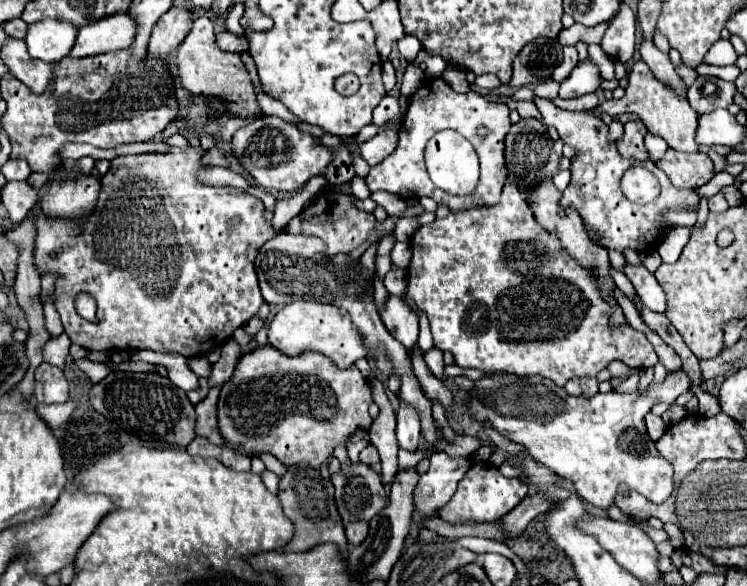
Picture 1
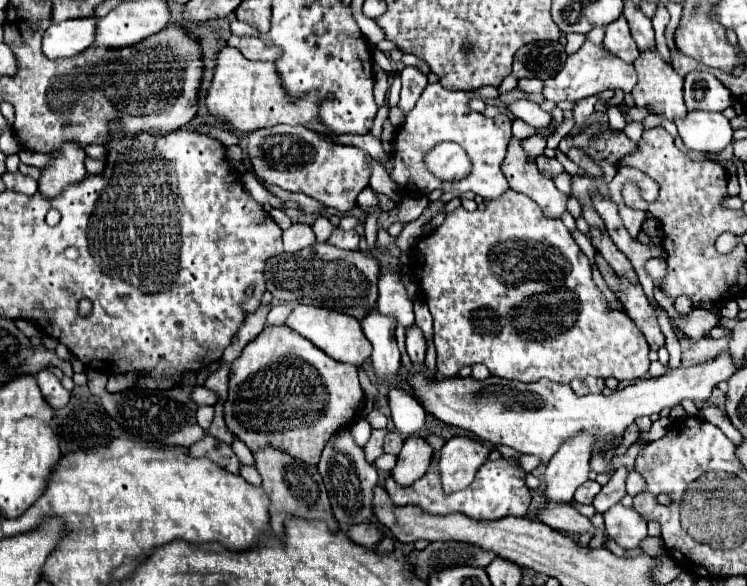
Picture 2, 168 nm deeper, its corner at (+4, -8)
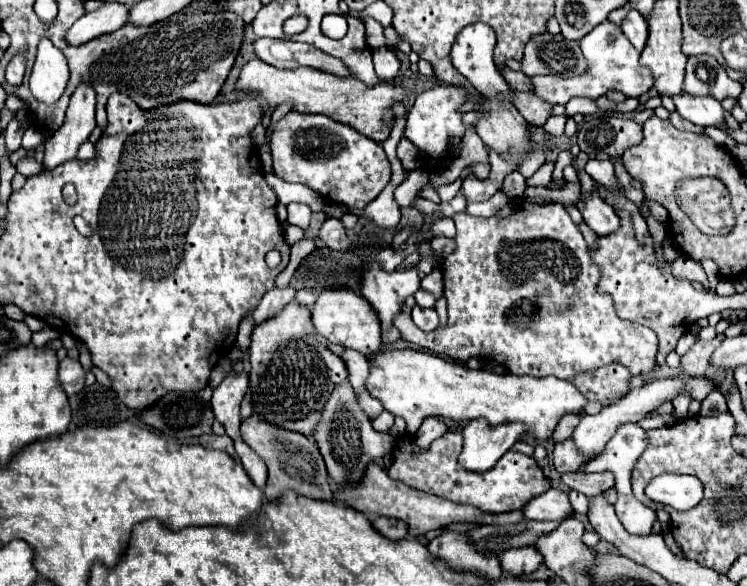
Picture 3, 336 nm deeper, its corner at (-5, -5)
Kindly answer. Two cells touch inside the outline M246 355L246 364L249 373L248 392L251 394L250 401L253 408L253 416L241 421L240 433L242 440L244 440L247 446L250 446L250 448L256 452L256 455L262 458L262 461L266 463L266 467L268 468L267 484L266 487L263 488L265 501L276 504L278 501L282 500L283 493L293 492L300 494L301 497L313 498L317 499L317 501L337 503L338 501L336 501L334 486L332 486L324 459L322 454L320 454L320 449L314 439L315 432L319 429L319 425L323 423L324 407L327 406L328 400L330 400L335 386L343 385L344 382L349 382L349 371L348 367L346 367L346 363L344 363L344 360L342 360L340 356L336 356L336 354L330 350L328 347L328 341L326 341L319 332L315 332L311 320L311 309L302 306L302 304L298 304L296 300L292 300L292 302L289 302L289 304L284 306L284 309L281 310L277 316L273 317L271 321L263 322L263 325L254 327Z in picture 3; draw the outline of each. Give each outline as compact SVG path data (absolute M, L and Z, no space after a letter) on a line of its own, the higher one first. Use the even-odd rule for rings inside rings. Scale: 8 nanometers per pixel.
M292 300L271 321L254 327L247 350L247 370L253 415L257 415L277 429L289 430L303 434L306 438L315 439L315 432L323 423L324 407L327 406L335 386L349 382L349 371L340 356L336 356L328 347L328 341L315 332L311 320L311 309Z
M257 415L241 421L242 440L250 446L256 455L262 458L268 468L266 487L263 488L265 501L276 504L282 500L283 493L293 492L301 497L317 499L317 501L337 503L334 486L317 443L303 434L289 430L277 429Z

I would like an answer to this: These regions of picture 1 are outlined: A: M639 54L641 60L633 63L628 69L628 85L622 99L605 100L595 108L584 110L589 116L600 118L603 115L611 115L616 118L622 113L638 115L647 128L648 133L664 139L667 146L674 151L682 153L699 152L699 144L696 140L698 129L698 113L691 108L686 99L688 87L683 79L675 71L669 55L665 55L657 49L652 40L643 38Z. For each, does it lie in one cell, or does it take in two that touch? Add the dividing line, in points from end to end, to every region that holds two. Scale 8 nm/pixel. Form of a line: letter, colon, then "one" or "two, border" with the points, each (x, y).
A: two, border (641, 60), (660, 82), (685, 96)

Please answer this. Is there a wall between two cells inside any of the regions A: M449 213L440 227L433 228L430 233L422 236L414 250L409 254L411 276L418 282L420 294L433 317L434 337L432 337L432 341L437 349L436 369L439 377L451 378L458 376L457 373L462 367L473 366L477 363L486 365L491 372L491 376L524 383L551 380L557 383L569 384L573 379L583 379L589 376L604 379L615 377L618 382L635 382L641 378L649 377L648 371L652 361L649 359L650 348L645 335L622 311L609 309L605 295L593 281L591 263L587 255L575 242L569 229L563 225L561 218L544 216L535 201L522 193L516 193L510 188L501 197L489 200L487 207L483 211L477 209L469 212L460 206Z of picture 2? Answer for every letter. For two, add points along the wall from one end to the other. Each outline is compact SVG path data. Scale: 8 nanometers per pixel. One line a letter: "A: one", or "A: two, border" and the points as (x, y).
A: one

